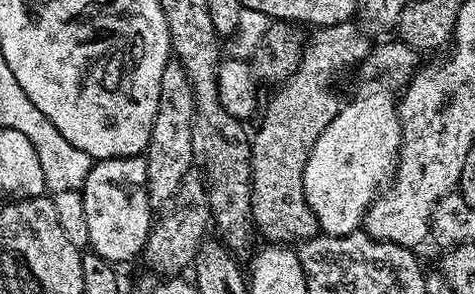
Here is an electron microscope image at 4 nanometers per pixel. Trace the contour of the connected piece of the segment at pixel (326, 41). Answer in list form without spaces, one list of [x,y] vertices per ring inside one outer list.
[[[355,22],[339,23],[329,27],[317,27],[307,36],[307,46],[304,55],[300,58],[300,64],[290,78],[279,84],[280,92],[268,103],[264,111],[264,120],[260,123],[256,135],[251,136],[252,145],[252,222],[255,230],[265,235],[267,242],[272,245],[297,245],[303,239],[315,240],[321,234],[318,225],[318,217],[310,209],[306,201],[306,189],[304,188],[304,170],[306,161],[314,149],[314,141],[334,121],[334,117],[340,111],[342,99],[336,96],[332,88],[332,81],[336,75],[352,67],[363,64],[369,52],[374,47],[373,41],[368,40],[368,35],[360,27],[355,27]]]

